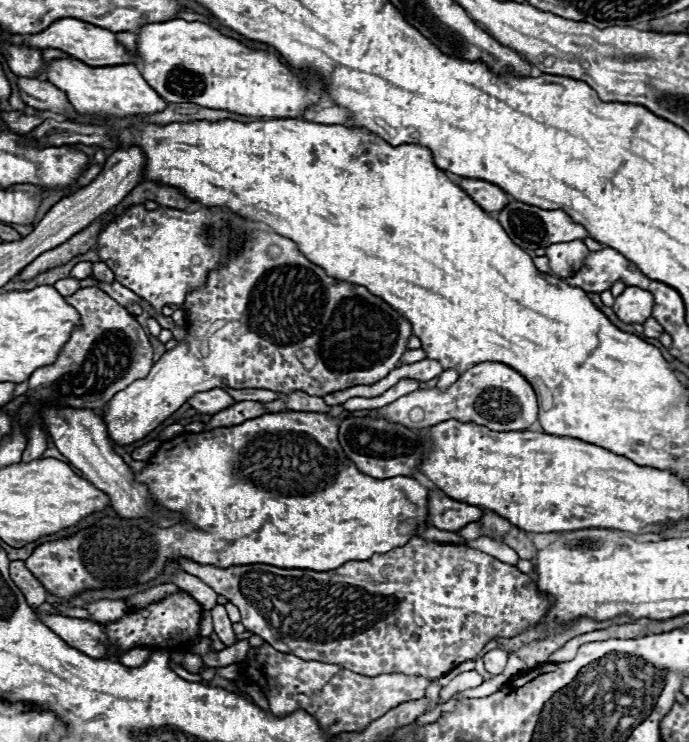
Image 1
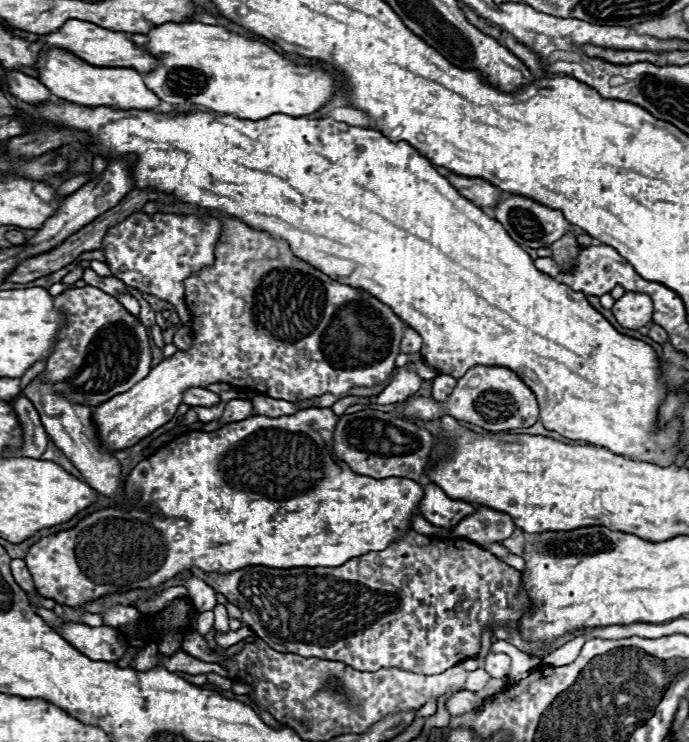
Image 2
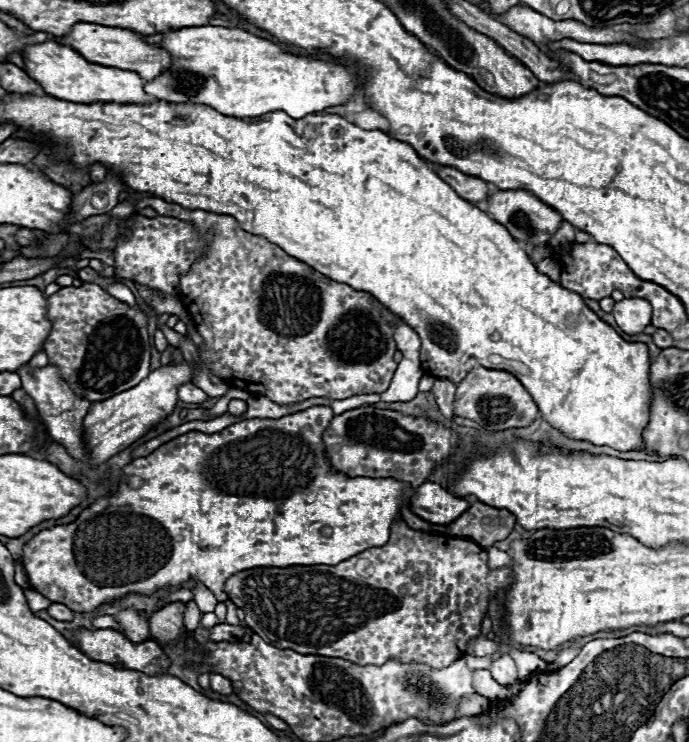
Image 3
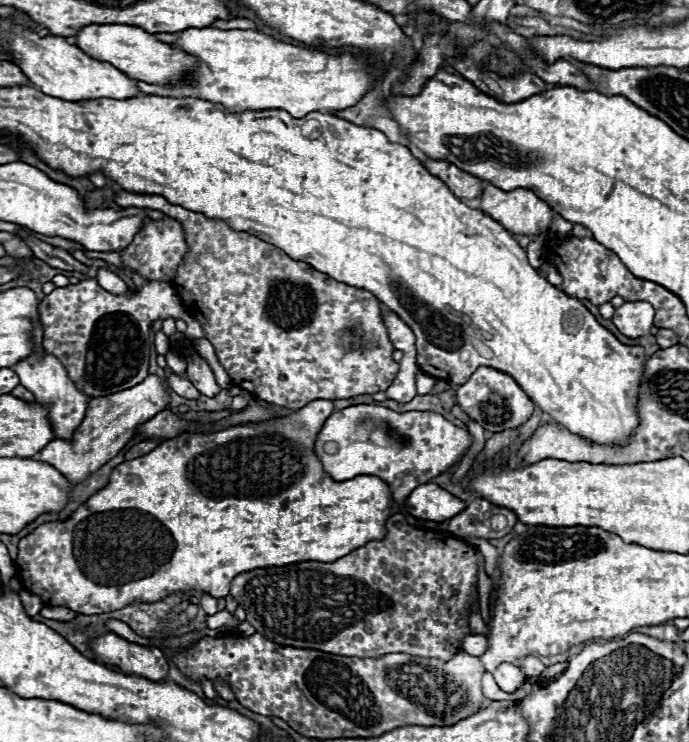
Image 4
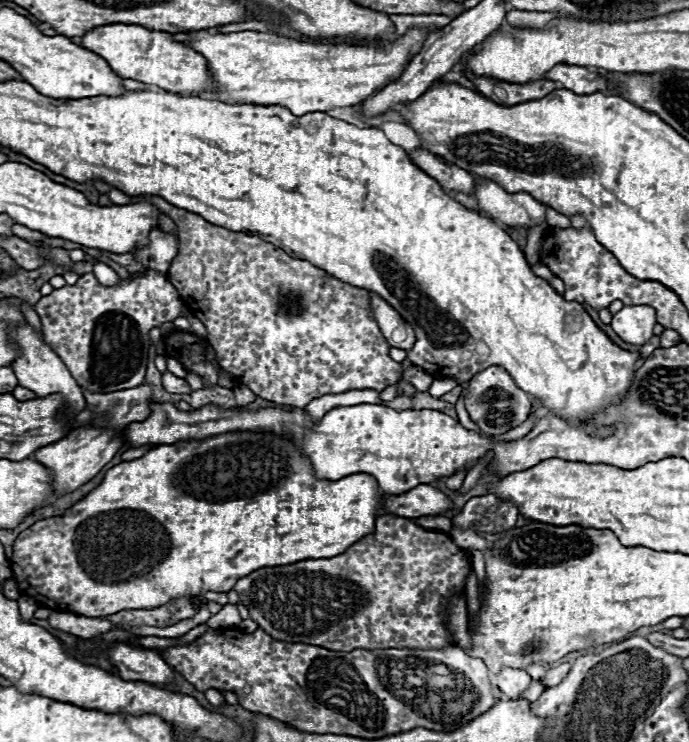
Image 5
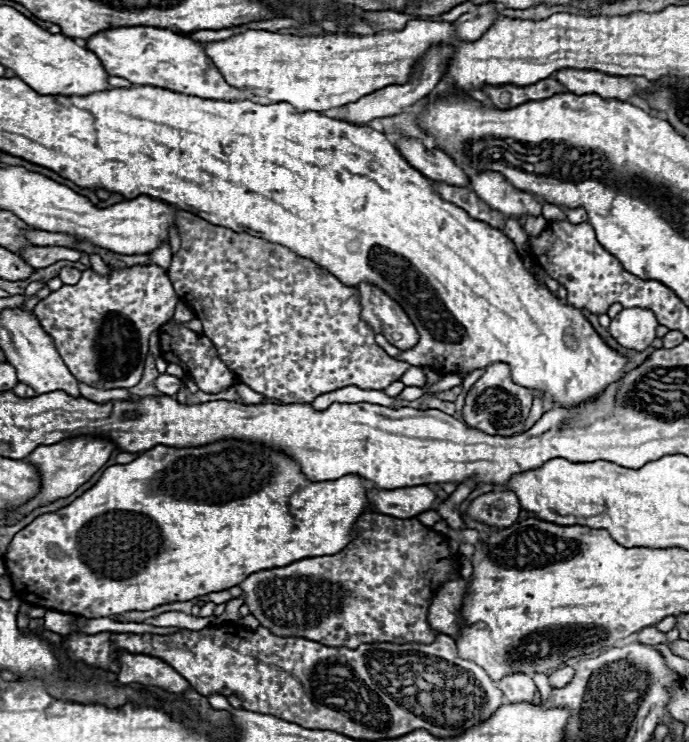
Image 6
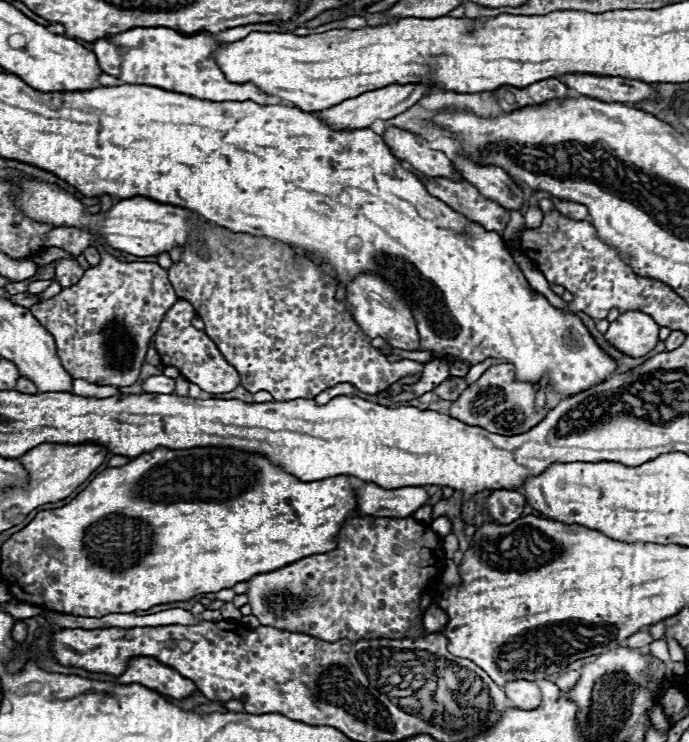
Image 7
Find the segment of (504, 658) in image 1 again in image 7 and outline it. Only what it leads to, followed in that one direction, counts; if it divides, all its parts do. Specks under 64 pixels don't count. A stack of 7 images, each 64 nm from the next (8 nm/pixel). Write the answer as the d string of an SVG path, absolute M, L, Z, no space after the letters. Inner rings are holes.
M514 680L512 684L504 686L508 700L512 702L514 708L522 708L522 710L534 710L540 706L542 702L542 694L536 682L528 682L528 680Z

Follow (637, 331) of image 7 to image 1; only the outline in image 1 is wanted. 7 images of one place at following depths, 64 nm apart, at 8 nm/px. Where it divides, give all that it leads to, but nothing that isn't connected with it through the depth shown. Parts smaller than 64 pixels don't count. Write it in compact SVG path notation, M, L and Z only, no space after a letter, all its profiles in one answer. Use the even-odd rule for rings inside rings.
M628 286L616 298L612 310L626 324L632 324L632 322L642 324L644 320L648 320L652 316L652 306L654 306L654 298L650 292L636 288L636 286Z

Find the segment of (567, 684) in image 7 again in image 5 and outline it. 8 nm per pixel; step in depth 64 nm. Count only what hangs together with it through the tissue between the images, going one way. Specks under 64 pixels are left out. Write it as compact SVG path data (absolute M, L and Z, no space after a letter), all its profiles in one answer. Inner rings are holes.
M560 664L560 666L550 668L550 670L546 672L546 676L544 676L542 684L544 684L544 686L558 686L558 684L568 676L570 668L572 668L570 664Z

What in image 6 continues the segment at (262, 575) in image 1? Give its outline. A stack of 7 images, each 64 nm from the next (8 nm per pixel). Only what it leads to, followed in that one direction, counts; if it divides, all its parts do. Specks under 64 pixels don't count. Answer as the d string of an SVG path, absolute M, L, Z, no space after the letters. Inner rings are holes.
M366 512L360 516L354 524L354 530L354 538L338 554L306 558L282 568L260 570L248 576L248 580L240 582L244 588L242 596L246 598L250 614L276 636L300 636L328 646L356 648L370 642L430 644L438 632L432 630L426 622L428 608L436 590L458 572L458 564L454 562L454 552L450 550L446 536L430 530L416 518L402 520L376 512Z

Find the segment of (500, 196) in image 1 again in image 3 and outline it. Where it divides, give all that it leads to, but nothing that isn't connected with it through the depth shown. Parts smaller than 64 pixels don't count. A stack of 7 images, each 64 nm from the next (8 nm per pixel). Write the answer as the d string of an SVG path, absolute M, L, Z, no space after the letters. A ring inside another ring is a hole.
M436 166L436 174L452 186L452 190L468 200L468 202L480 202L480 200L486 200L488 198L488 184L480 178L474 178L474 176L466 176L462 174L460 170L452 168L452 166Z

